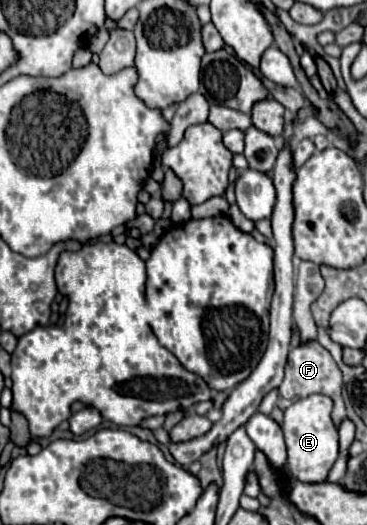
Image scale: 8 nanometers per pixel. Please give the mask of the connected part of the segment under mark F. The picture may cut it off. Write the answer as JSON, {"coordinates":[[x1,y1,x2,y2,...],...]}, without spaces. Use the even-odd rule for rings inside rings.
{"coordinates":[[319,341,301,343,301,345,297,345,289,351,289,359,287,359,287,365,285,365,285,379,279,385,279,393,285,399,309,397,313,393,329,395,335,403,333,421,335,421,335,425,339,425,341,419,345,417,345,403,343,403,343,397,341,397,341,389,343,389,343,373,339,369,339,365,333,361,331,353]]}

